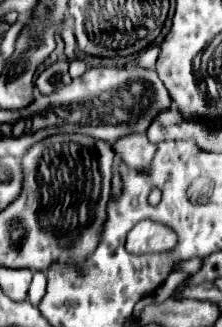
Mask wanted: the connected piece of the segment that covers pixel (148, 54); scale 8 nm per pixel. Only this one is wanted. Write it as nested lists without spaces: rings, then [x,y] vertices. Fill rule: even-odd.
[[[155,46],[155,48],[145,48],[145,50],[141,50],[139,54],[141,54],[141,66],[143,68],[153,68],[155,66],[155,60],[157,60],[157,52],[159,52],[159,48]]]

